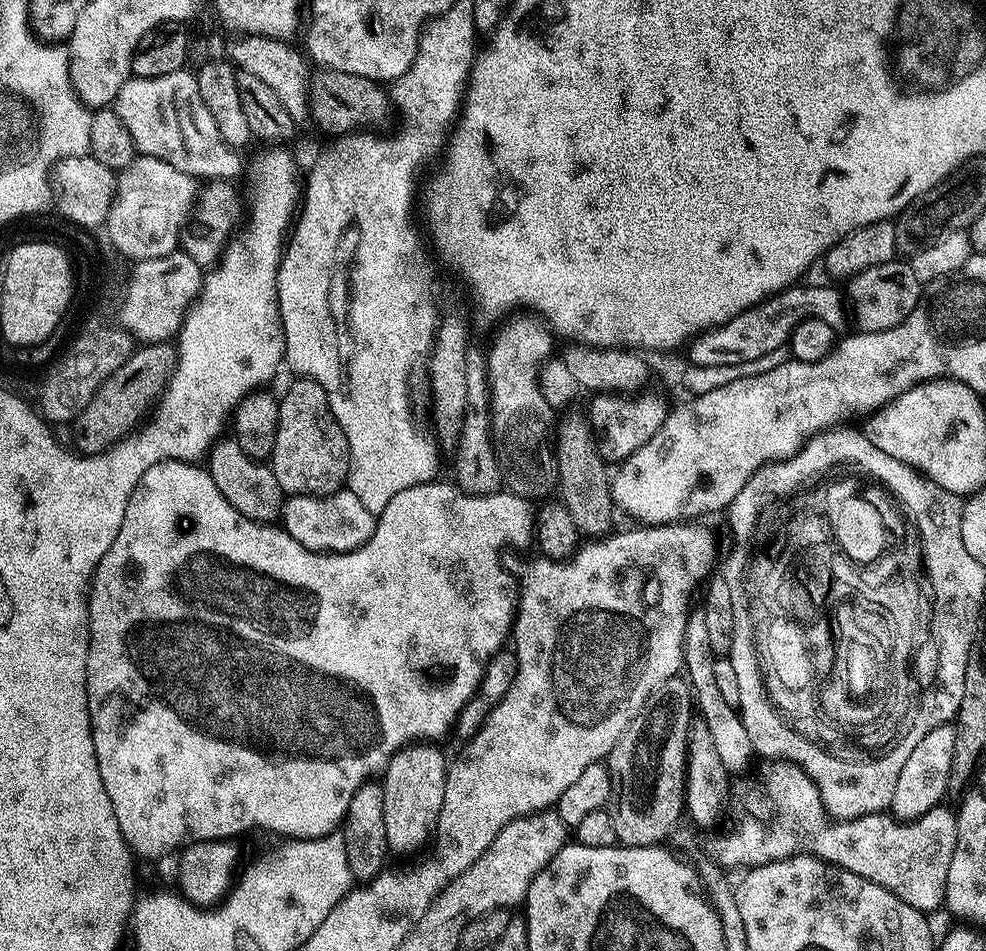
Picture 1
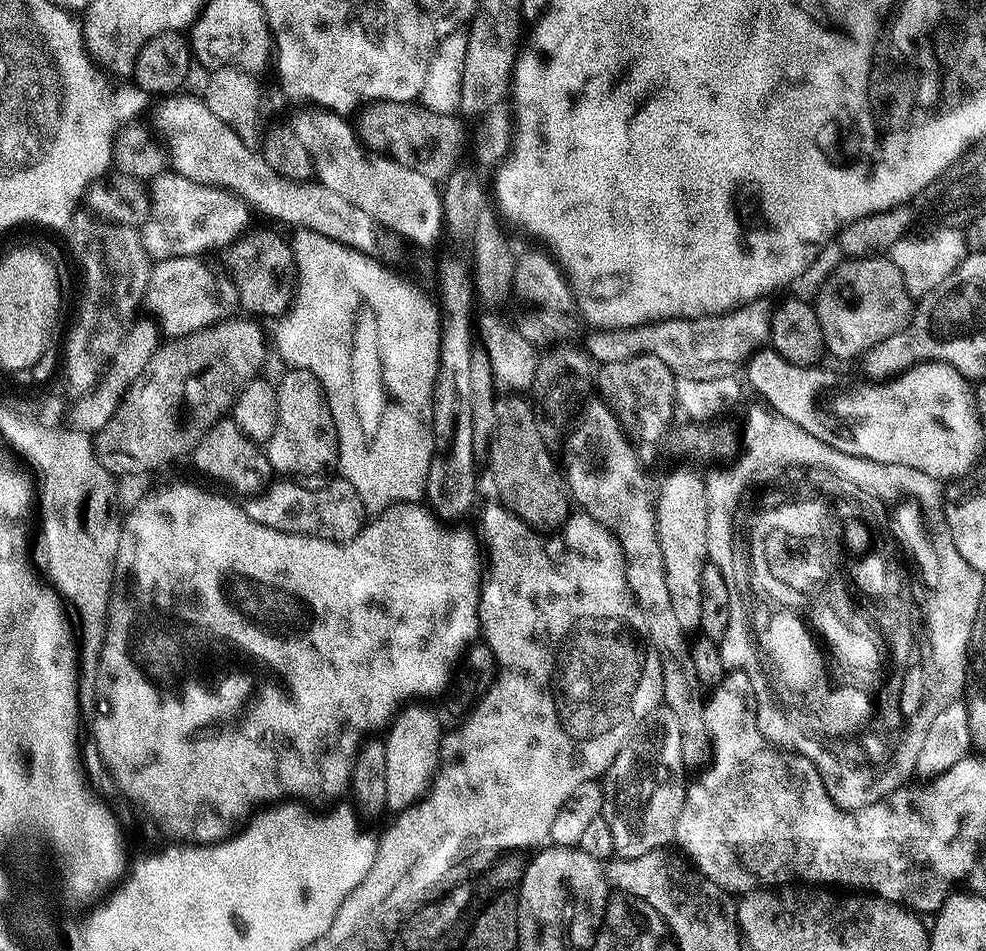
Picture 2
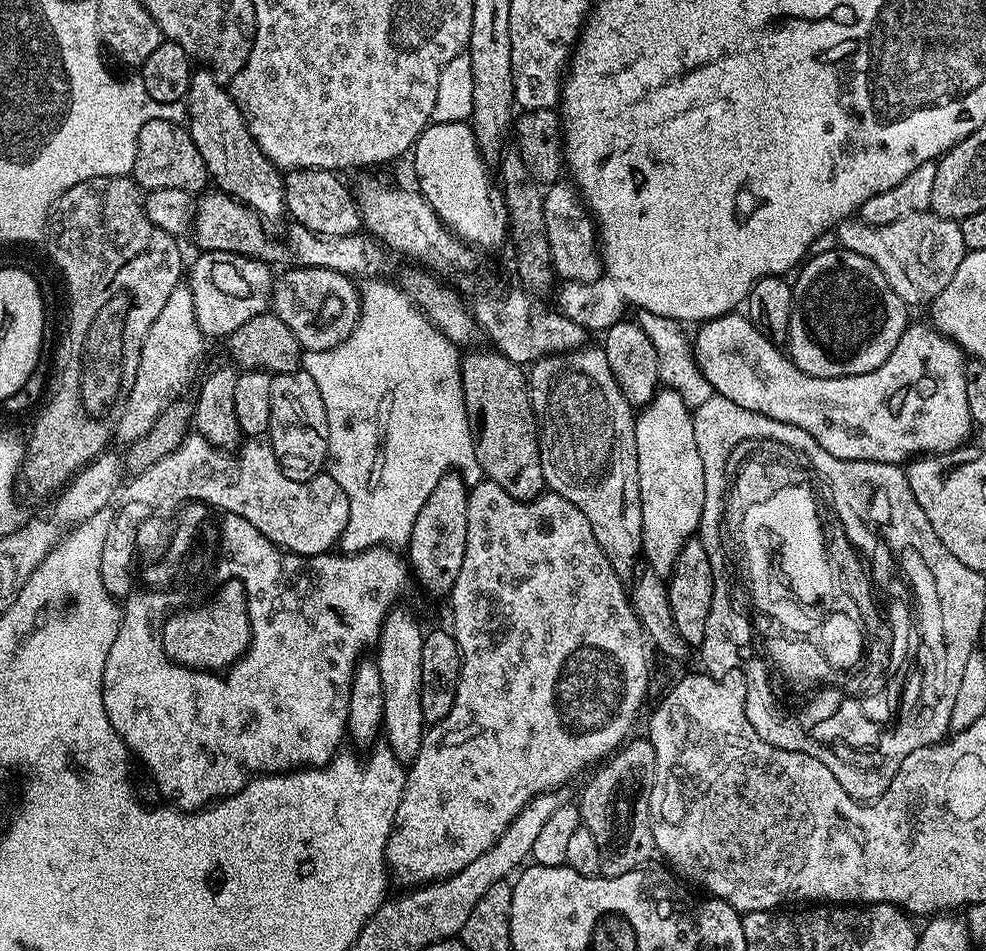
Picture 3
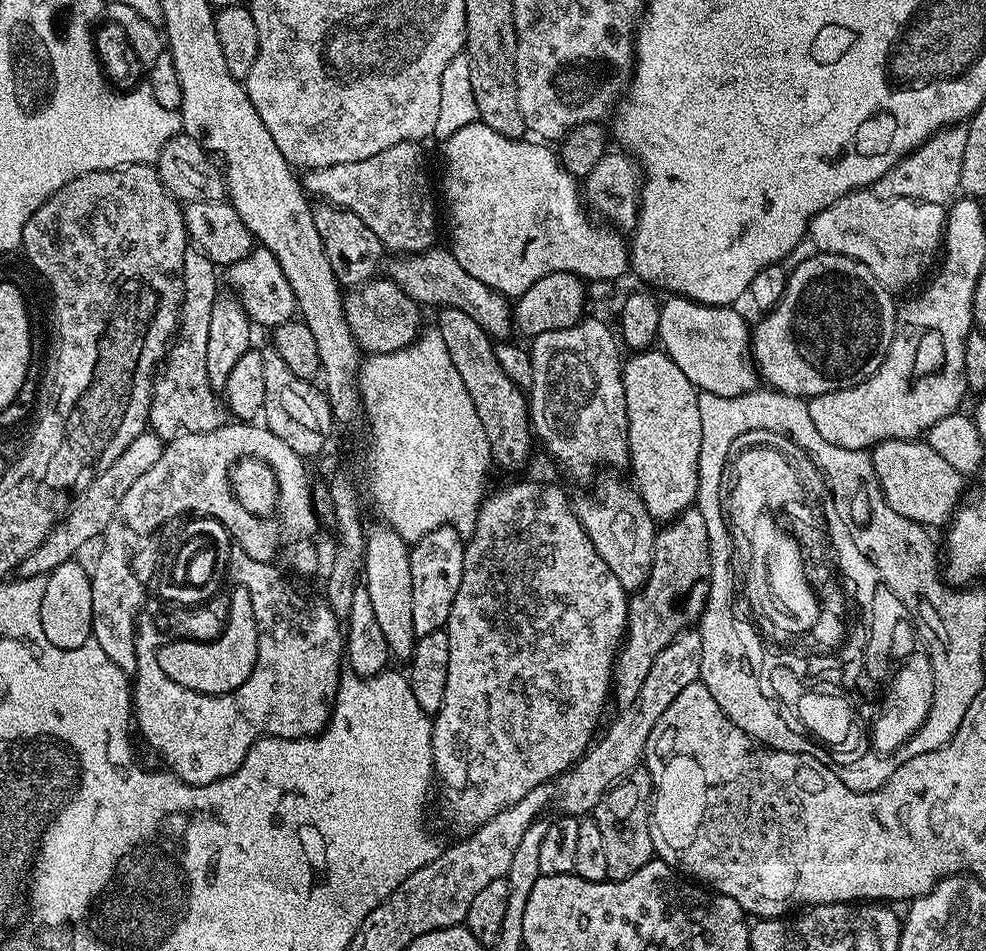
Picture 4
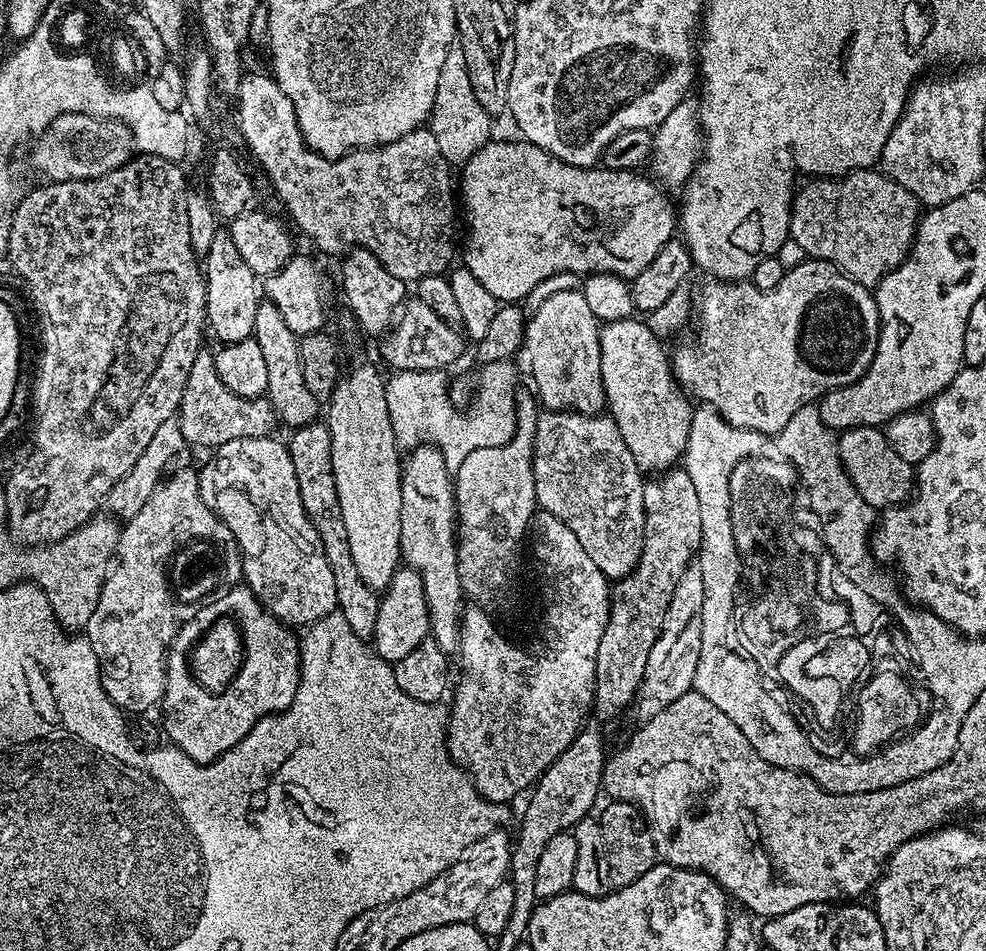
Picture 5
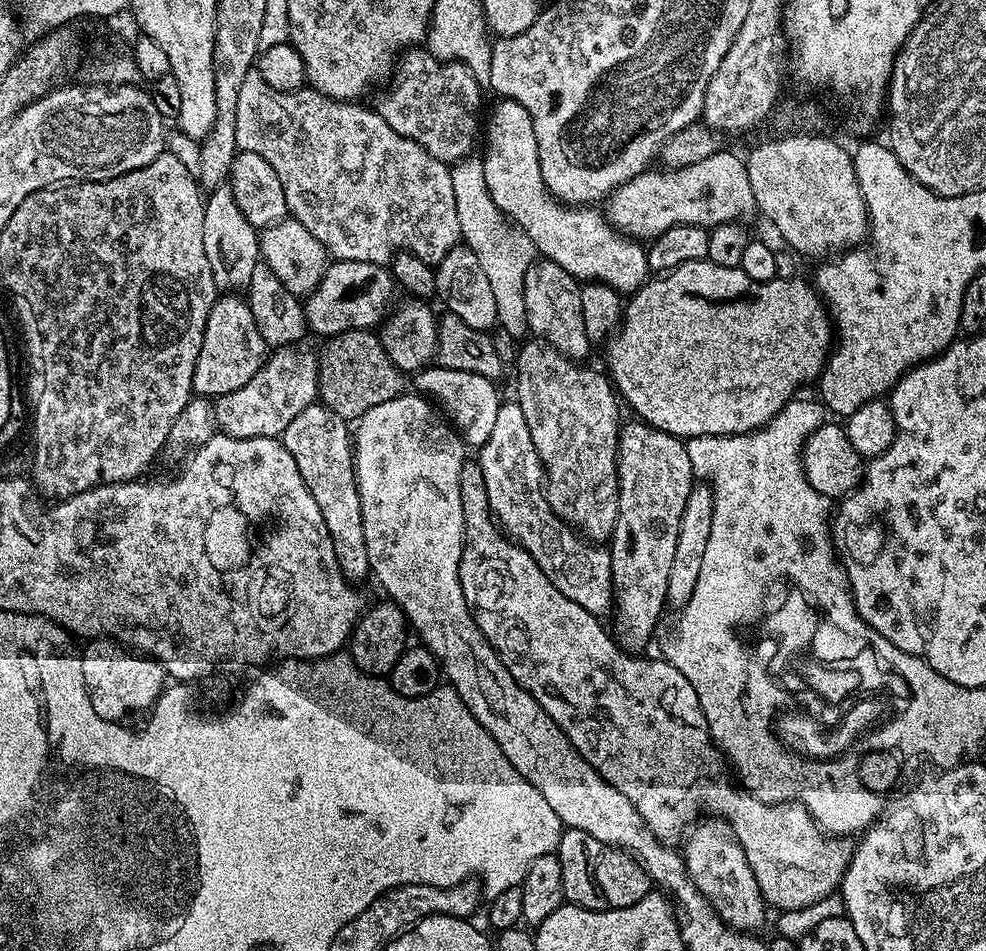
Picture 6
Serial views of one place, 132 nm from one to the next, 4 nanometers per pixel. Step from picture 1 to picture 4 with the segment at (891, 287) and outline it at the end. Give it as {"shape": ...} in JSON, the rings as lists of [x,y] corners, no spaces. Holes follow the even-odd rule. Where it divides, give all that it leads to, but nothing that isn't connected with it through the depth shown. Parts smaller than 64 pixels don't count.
{"shape":[[[816,252],[788,273],[786,290],[782,298],[751,329],[752,358],[761,381],[769,389],[788,396],[811,398],[831,396],[843,388],[852,388],[873,376],[882,366],[896,333],[896,310],[893,293],[874,278],[862,262],[842,254]]]}

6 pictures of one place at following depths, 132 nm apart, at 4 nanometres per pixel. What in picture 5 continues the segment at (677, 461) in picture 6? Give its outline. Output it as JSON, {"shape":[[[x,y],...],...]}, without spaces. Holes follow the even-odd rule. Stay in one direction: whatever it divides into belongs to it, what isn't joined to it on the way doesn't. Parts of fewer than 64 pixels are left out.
{"shape":[[[682,466],[669,468],[667,472],[645,483],[644,513],[644,545],[638,558],[638,566],[629,576],[624,576],[611,585],[610,618],[602,634],[602,643],[598,645],[594,716],[600,720],[612,720],[615,716],[622,715],[624,707],[627,704],[629,707],[635,701],[642,678],[646,674],[646,661],[650,659],[650,649],[653,648],[660,631],[664,629],[666,610],[670,606],[670,598],[674,598],[674,586],[678,586],[678,578],[682,578],[682,572],[697,559],[701,549],[703,534],[698,493],[694,490],[694,482],[690,482],[690,474],[686,474]]]}

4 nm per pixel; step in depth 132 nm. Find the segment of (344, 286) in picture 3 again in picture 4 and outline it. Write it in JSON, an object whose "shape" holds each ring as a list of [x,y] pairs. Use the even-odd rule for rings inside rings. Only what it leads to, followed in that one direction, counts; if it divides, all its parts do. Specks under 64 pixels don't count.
{"shape":[[[380,279],[353,287],[344,297],[346,322],[361,349],[368,354],[390,354],[394,350],[402,350],[406,345],[413,344],[422,331],[421,305],[409,298],[392,279]]]}

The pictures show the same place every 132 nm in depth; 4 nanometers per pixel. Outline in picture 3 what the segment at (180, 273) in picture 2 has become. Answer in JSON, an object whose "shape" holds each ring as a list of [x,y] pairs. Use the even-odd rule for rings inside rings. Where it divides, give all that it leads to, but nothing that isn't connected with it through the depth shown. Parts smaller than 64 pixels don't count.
{"shape":[[[201,251],[198,256],[200,257],[193,262],[192,269],[189,272],[187,269],[186,283],[194,298],[194,314],[198,326],[204,332],[205,337],[227,338],[232,335],[234,330],[246,326],[246,322],[250,322],[250,318],[269,311],[274,287],[274,272],[271,272],[273,269],[267,263],[238,253]]]}

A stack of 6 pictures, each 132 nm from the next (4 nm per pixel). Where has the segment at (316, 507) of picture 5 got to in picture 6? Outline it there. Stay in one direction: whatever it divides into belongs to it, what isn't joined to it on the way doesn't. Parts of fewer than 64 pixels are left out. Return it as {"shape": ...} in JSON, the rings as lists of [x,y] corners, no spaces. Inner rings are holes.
{"shape":[[[315,402],[286,426],[282,443],[298,465],[306,490],[314,494],[314,502],[318,502],[318,510],[322,510],[326,530],[330,530],[330,542],[334,542],[334,558],[338,558],[345,580],[369,579],[372,567],[370,554],[366,554],[366,534],[362,530],[362,502],[356,485],[354,436],[349,421],[334,414],[325,404]]]}

